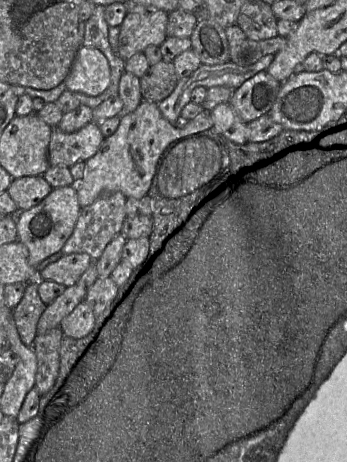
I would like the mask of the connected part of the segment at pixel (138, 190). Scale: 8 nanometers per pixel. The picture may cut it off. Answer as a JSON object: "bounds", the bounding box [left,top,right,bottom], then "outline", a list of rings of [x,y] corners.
{"bounds":[76,101,213,207],"outline":[[[141,101],[139,106],[131,113],[121,114],[117,130],[109,137],[104,138],[98,151],[85,162],[85,172],[82,180],[76,184],[78,202],[82,207],[93,203],[105,192],[119,191],[126,198],[140,199],[148,194],[153,177],[156,172],[157,163],[165,149],[175,140],[193,135],[213,127],[211,113],[203,111],[194,119],[188,121],[184,128],[178,129],[166,120],[157,103]]]}

